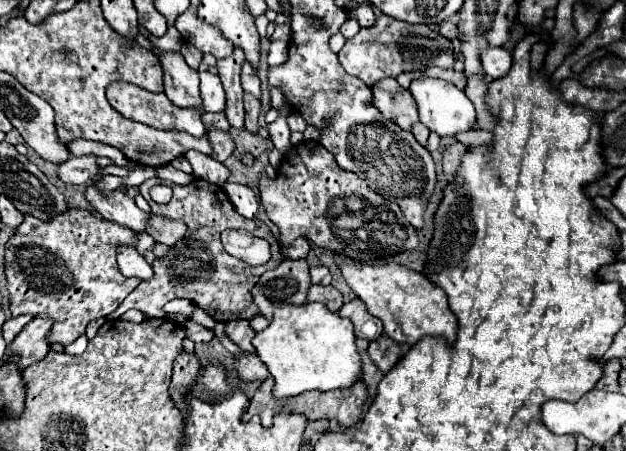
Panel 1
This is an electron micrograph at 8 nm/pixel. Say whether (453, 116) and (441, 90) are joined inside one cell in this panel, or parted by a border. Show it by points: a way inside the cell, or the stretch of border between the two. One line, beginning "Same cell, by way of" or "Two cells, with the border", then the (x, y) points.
Same cell, by way of (444, 103)

